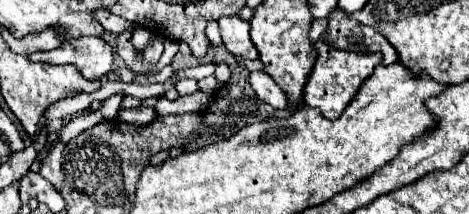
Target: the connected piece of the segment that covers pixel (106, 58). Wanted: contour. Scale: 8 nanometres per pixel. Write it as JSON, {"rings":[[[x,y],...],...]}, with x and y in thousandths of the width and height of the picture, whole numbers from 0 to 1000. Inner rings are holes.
{"rings":[[[166,178],[141,187],[115,234],[72,243],[60,262],[64,290],[98,299],[158,299],[179,364],[217,364],[243,318],[243,243],[217,178]]]}

